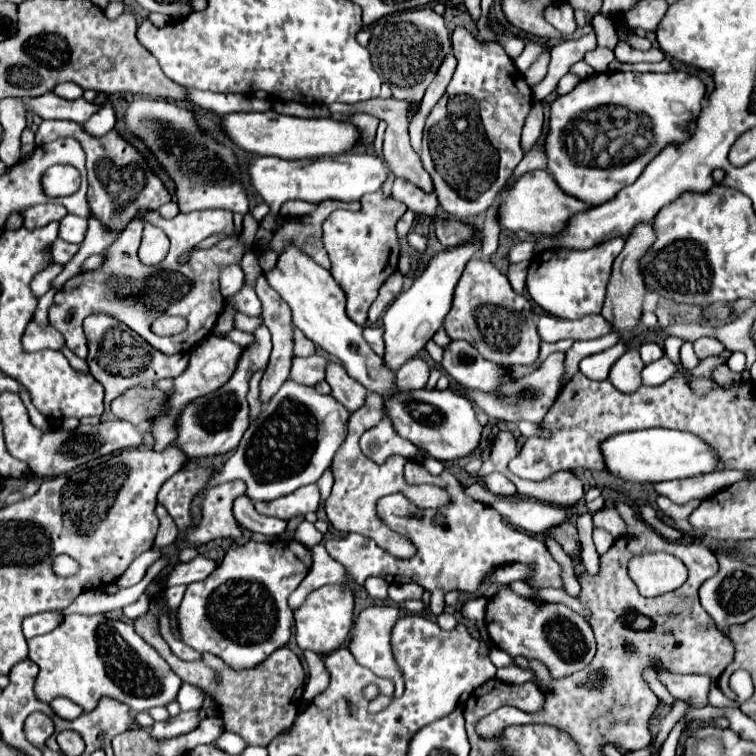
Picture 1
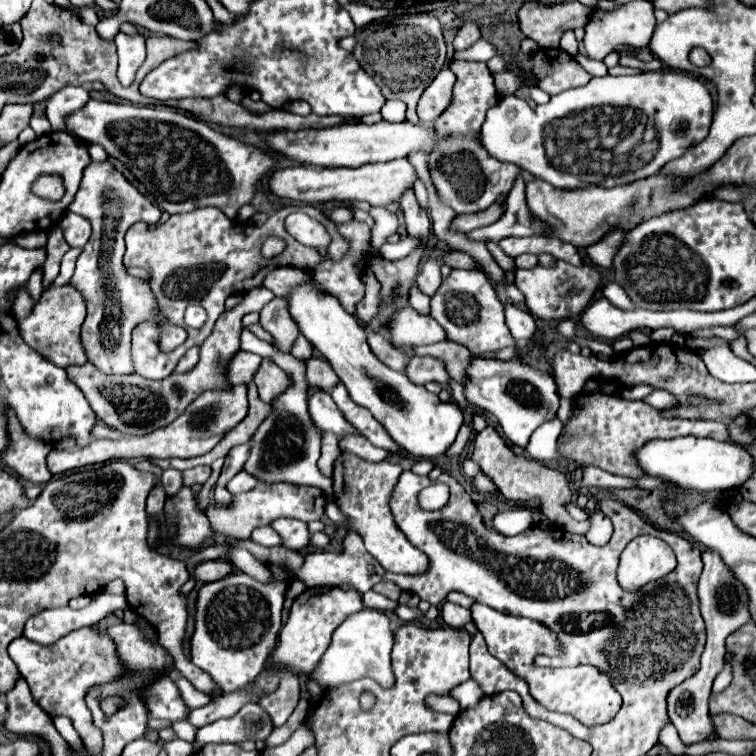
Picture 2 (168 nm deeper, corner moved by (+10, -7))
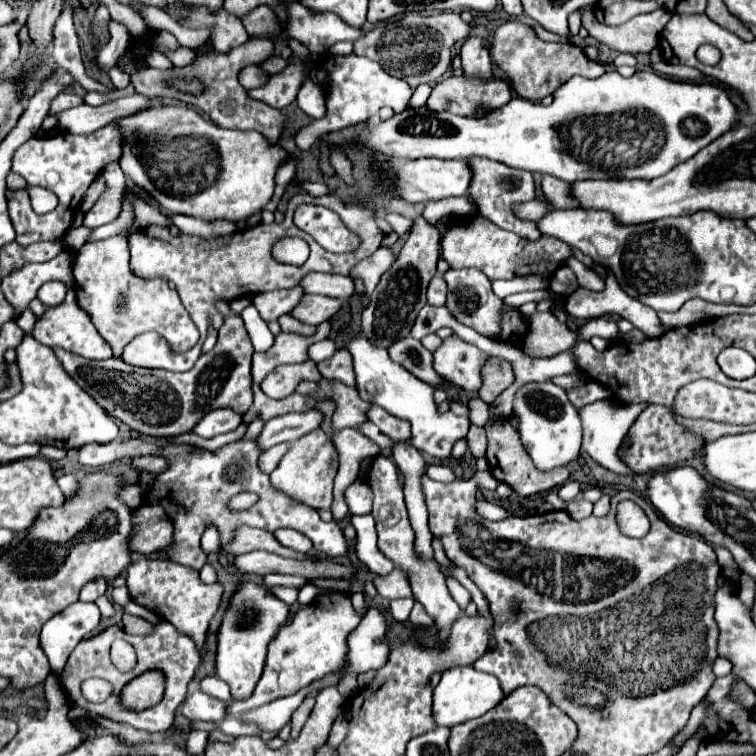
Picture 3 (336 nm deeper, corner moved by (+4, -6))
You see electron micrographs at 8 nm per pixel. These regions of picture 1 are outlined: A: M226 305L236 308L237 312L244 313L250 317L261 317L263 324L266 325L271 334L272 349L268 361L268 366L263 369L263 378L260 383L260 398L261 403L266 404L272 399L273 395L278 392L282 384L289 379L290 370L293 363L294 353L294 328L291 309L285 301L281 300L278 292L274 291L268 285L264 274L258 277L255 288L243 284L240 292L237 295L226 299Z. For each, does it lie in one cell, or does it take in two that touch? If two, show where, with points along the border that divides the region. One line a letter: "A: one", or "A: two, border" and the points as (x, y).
A: two, border (255, 288), (255, 294), (261, 303), (261, 316)

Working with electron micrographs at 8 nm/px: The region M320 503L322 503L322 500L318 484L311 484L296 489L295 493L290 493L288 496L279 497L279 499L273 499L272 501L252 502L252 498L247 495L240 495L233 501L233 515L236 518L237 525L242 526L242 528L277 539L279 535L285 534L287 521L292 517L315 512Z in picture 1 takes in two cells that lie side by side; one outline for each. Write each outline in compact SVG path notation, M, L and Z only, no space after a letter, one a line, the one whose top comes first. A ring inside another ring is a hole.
M318 484L305 485L296 489L295 493L279 497L272 501L255 501L255 509L262 515L289 521L292 517L315 512L321 500Z
M240 495L233 501L233 515L237 525L248 531L276 539L285 534L287 521L260 514L255 509L255 502L247 495Z

